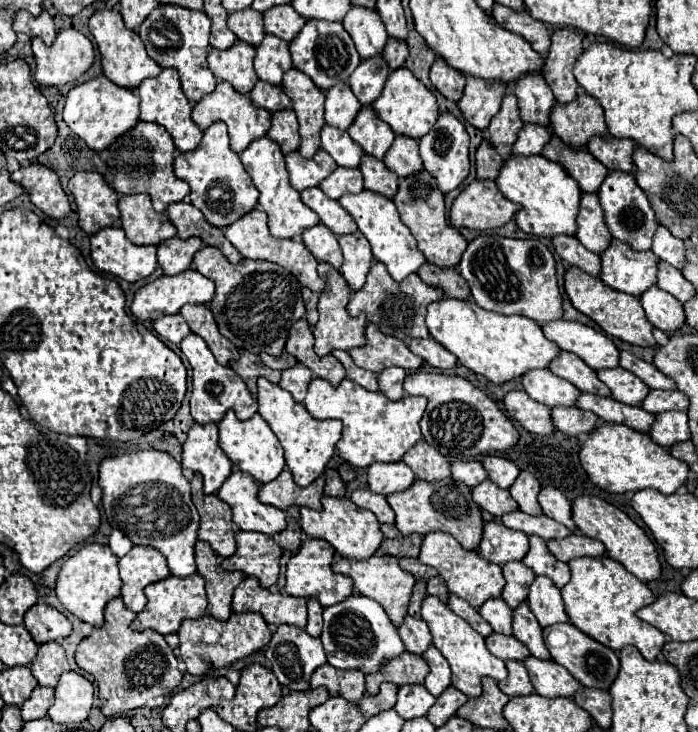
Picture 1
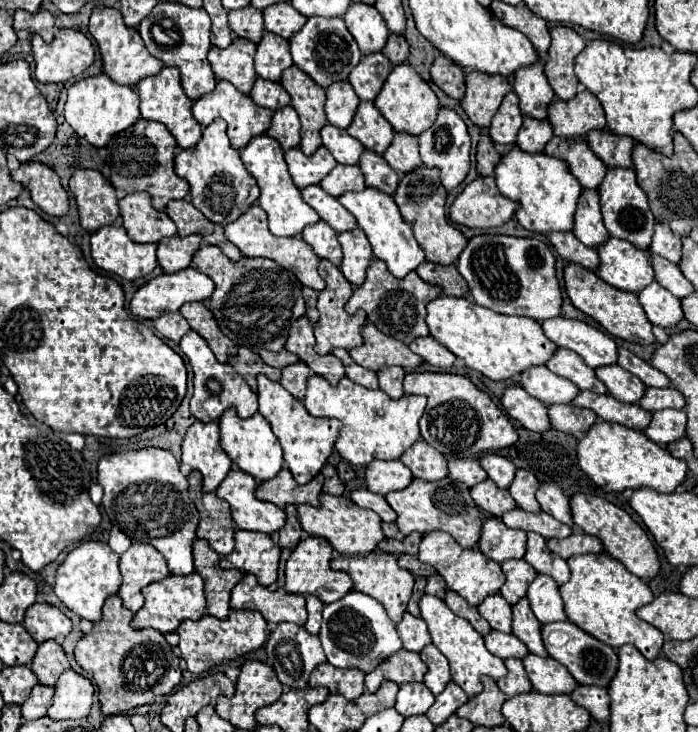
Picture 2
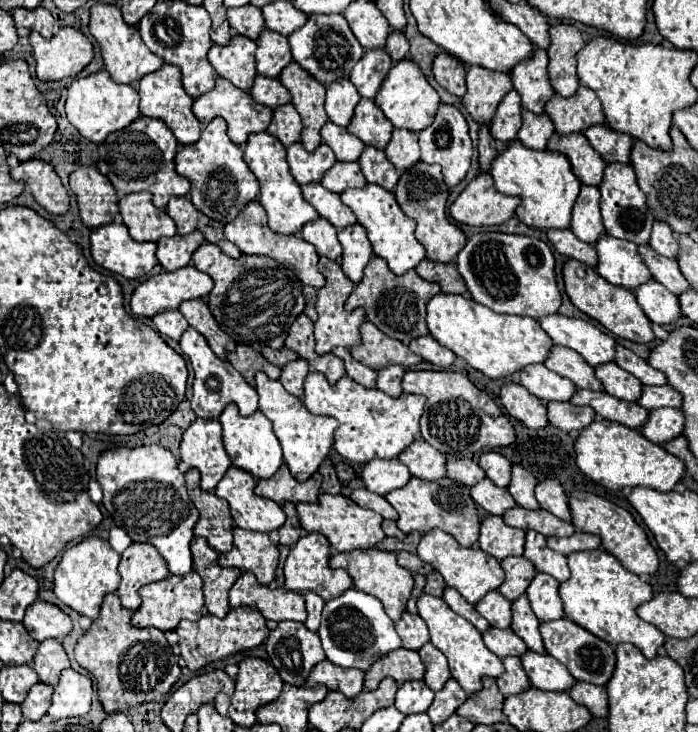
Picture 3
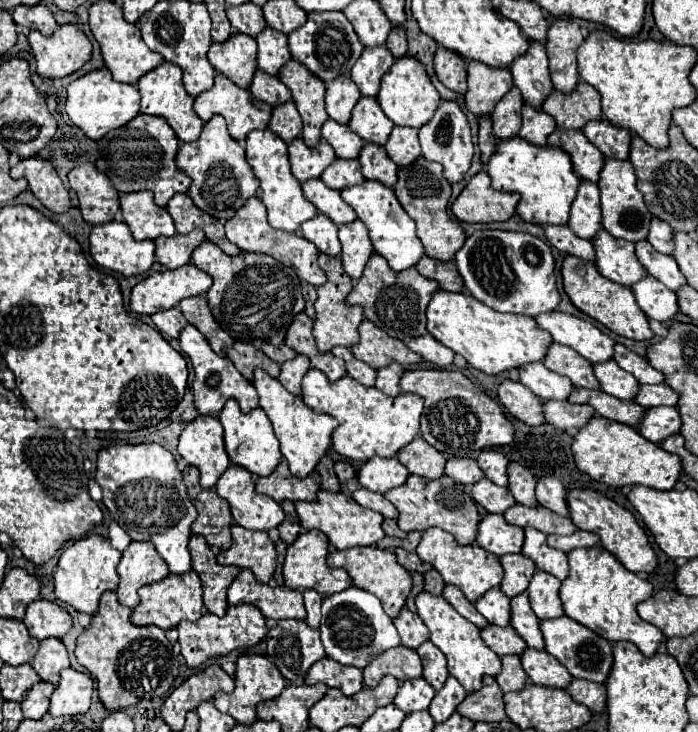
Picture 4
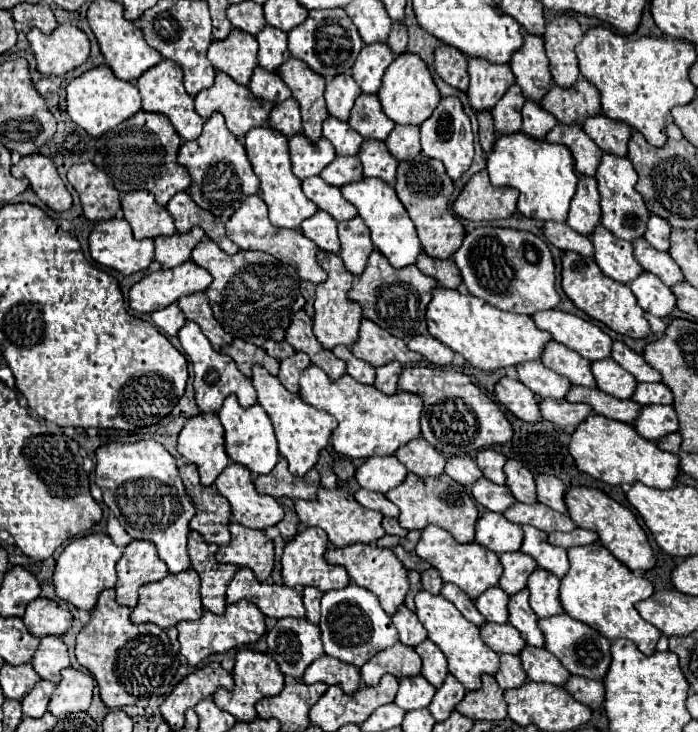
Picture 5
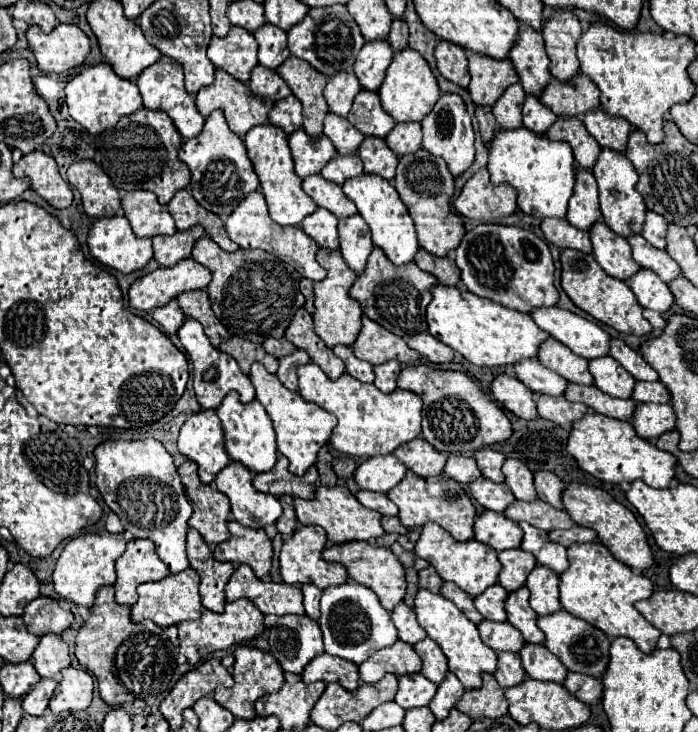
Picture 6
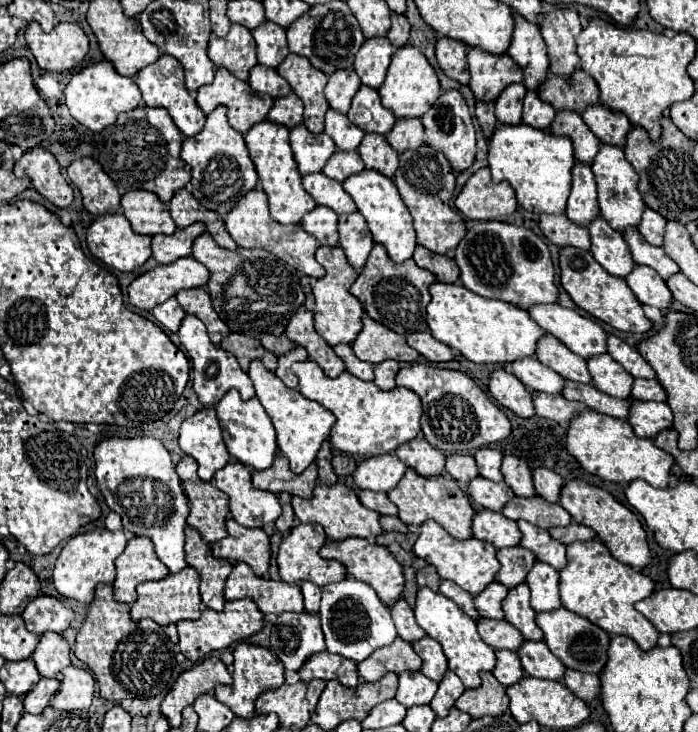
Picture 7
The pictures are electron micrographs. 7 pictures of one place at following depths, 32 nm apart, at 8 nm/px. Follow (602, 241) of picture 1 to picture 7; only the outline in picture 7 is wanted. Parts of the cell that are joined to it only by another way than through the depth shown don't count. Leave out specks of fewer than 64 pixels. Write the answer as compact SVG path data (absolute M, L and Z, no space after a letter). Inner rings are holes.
M576 160L576 164L572 166L572 192L568 196L566 216L576 224L586 226L598 212L600 208L596 204L594 174L590 166Z

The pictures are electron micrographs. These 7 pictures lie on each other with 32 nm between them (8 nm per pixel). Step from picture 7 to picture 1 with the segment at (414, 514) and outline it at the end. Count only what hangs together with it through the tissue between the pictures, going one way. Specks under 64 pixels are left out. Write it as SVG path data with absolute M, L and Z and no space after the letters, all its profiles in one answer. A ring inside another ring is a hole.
M452 478L440 480L440 482L424 482L416 480L410 488L402 492L392 492L386 496L388 504L396 512L396 528L404 534L420 534L426 536L430 532L442 530L450 536L454 536L466 550L476 550L482 538L482 510L476 506L476 502L470 496L470 488L462 482L456 482Z

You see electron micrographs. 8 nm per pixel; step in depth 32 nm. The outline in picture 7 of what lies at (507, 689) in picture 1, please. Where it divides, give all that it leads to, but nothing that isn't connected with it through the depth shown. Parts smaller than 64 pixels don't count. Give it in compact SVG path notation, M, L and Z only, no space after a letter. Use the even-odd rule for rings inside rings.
M496 650L496 668L492 674L498 678L502 686L512 686L524 676L524 668L520 668L520 658L512 650Z

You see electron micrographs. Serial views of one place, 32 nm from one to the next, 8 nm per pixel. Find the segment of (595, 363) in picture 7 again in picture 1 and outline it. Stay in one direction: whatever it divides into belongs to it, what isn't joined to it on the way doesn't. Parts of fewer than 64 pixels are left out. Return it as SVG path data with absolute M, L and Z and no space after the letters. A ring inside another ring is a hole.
M620 366L612 370L604 368L604 372L598 372L598 378L610 388L614 400L624 404L640 404L648 394L648 386L638 376L632 376L632 372Z

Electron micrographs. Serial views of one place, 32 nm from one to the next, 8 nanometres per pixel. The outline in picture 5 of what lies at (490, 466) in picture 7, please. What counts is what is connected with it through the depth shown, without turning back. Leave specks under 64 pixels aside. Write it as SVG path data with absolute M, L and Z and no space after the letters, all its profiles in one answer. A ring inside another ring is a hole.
M484 448L484 450L480 450L476 454L476 462L478 462L478 468L482 470L482 474L488 480L492 480L496 484L504 484L506 482L506 476L502 472L502 466L504 466L506 458L500 452L496 452L492 448Z

